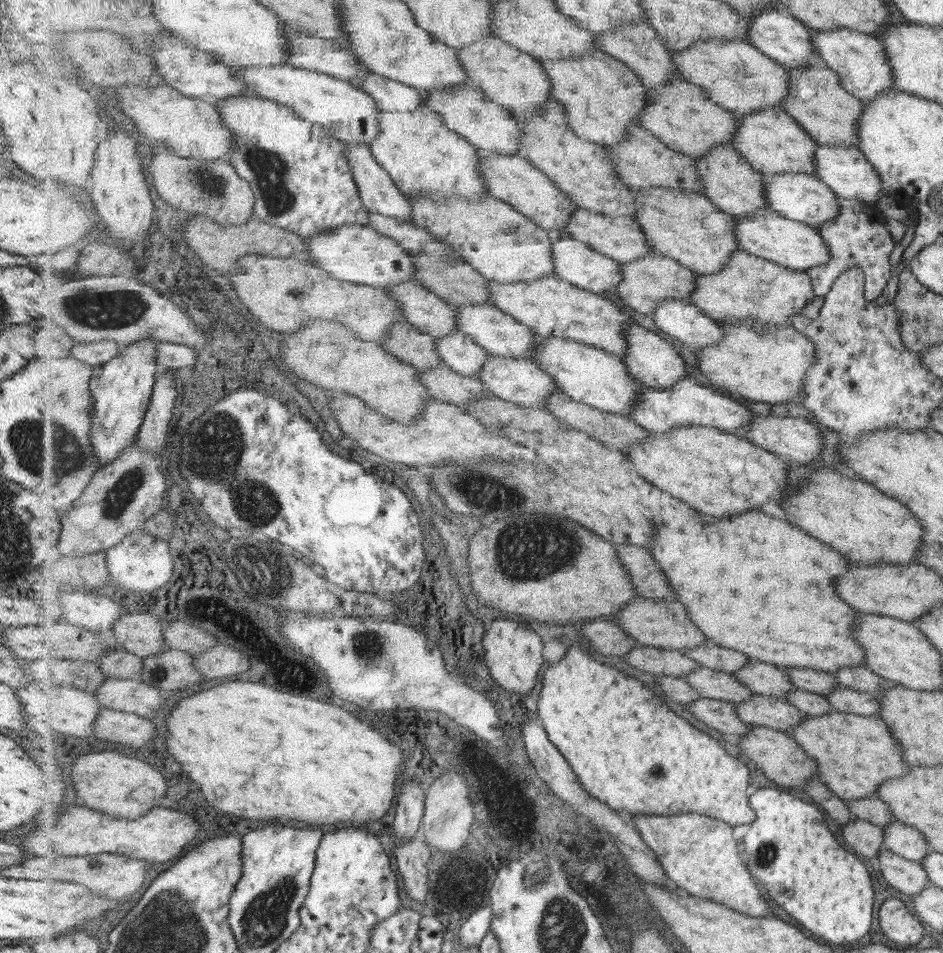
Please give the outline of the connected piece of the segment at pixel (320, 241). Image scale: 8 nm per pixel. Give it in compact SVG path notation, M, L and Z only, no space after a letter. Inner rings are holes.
M342 225L333 228L330 235L320 233L305 241L311 262L323 267L337 279L379 288L403 282L417 282L415 278L418 268L413 253L401 246L394 238L389 238L371 226Z

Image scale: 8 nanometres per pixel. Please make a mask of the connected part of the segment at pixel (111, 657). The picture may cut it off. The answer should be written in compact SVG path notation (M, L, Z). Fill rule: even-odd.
M117 646L106 657L101 658L99 666L107 677L133 679L138 678L139 672L143 670L143 659Z

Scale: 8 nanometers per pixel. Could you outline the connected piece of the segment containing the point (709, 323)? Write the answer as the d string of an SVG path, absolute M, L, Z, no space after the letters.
M666 298L659 303L658 309L653 315L656 326L663 332L674 336L687 346L695 349L706 348L718 344L726 336L720 322L711 318L700 306L675 298Z

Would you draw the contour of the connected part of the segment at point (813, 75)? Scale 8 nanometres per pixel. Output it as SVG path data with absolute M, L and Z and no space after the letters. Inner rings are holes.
M811 65L791 67L789 74L792 92L781 108L796 118L819 145L857 147L860 141L859 127L855 124L858 124L862 114L866 112L866 104L842 85L842 76L828 66L813 68Z

